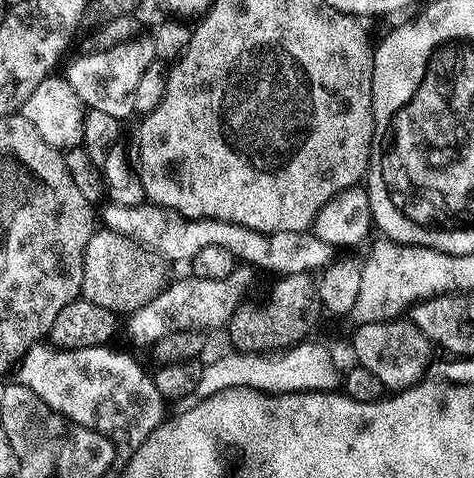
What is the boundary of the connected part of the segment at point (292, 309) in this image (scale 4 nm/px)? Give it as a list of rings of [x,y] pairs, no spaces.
[[[308,273],[281,276],[274,295],[267,305],[260,307],[243,306],[234,313],[228,326],[230,341],[239,353],[271,354],[275,351],[285,351],[293,345],[307,340],[310,333],[318,325],[318,320],[324,317],[324,310],[318,298],[318,286],[315,278]]]

